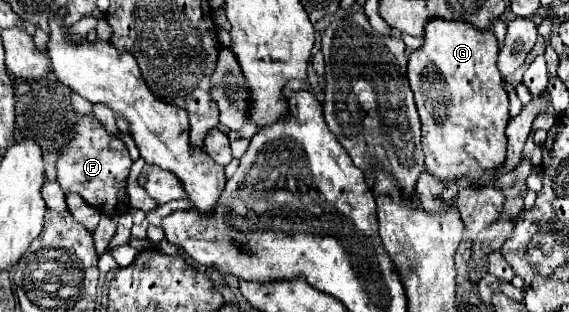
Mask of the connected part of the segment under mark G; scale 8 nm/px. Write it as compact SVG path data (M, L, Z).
M430 20L424 34L424 46L414 50L408 60L408 80L414 92L416 108L422 122L422 148L426 156L426 172L440 182L466 182L468 186L492 186L498 178L498 168L506 160L506 124L508 124L508 94L502 74L496 66L498 40L486 30L480 32L466 22Z

